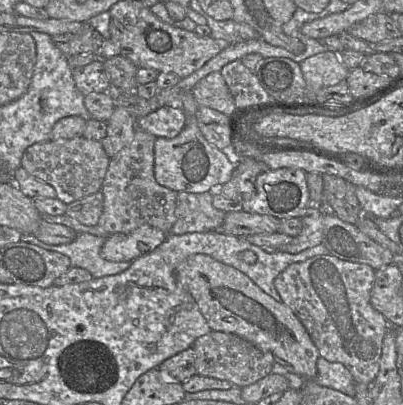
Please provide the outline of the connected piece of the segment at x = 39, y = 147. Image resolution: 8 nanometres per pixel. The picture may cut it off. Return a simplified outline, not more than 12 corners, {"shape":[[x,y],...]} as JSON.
{"shape":[[81,136],[33,144],[21,166],[68,205],[101,190],[110,159]]}

